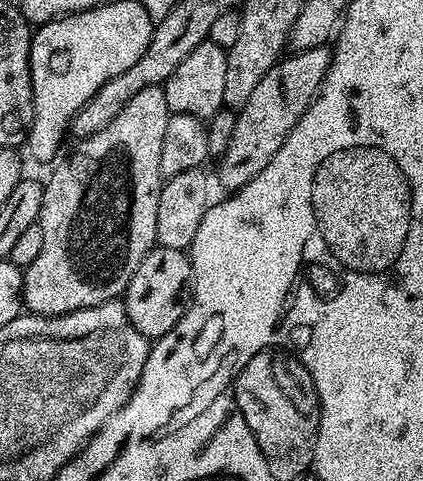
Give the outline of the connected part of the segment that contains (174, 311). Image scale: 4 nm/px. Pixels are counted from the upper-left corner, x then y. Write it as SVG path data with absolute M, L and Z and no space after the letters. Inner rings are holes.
M157 245L145 256L143 263L131 275L131 283L125 288L123 304L131 327L144 337L156 339L167 335L179 319L189 310L193 299L193 264L184 249L172 249Z

